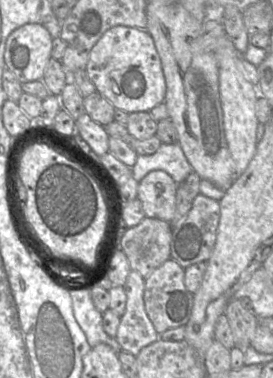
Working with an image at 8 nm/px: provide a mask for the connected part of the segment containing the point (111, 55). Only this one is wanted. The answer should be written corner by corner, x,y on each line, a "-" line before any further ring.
117,25
105,31
91,49
85,70
96,91
115,109
129,114
149,112
164,102
166,82
161,59
146,29

